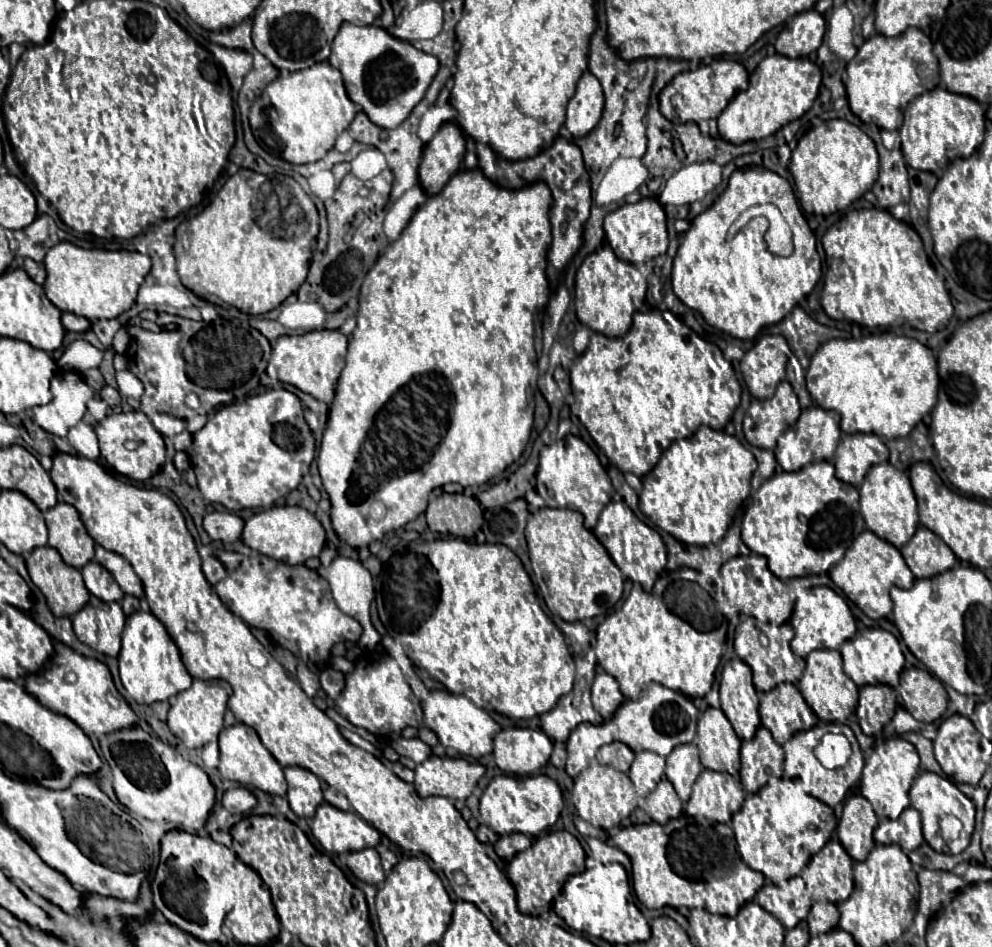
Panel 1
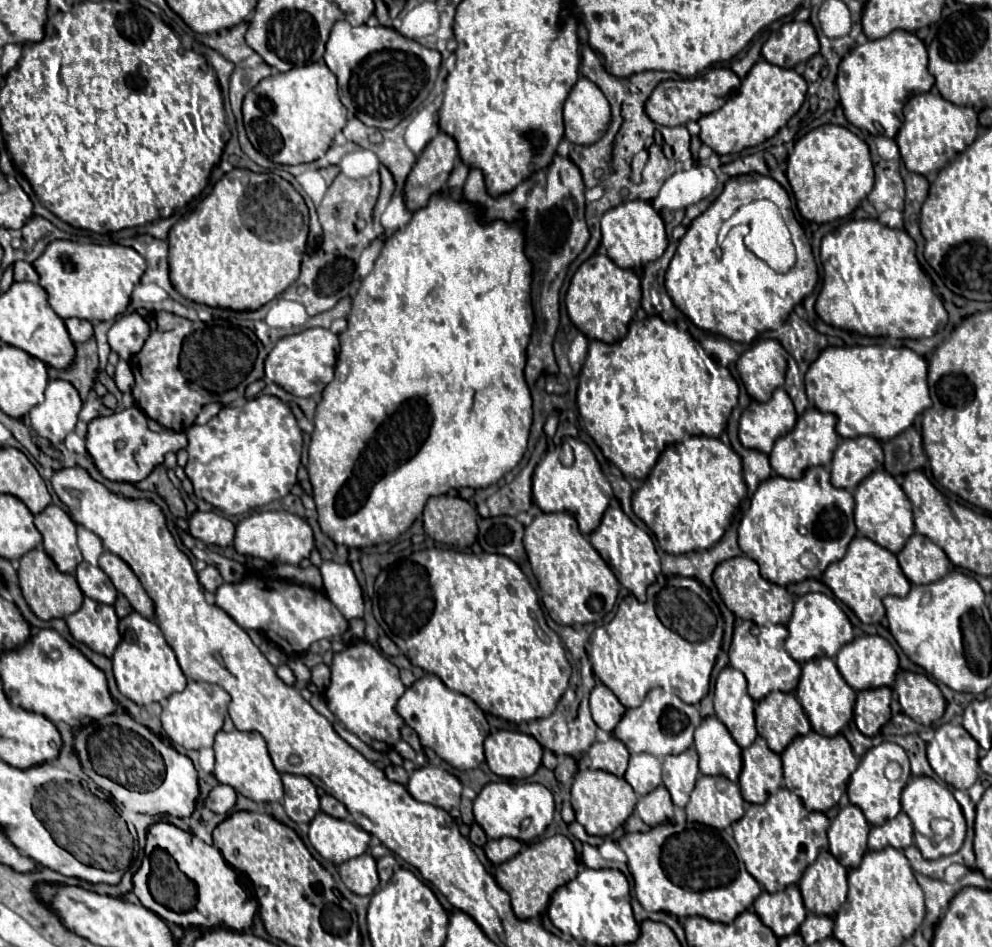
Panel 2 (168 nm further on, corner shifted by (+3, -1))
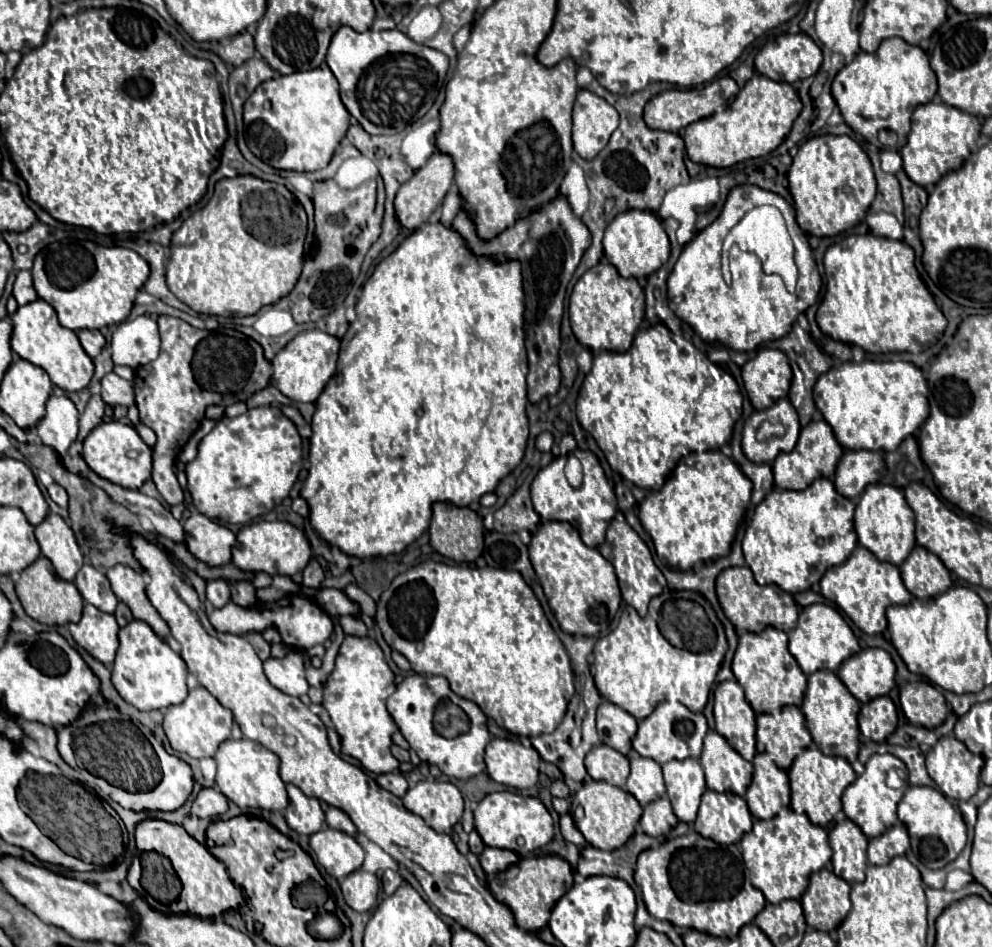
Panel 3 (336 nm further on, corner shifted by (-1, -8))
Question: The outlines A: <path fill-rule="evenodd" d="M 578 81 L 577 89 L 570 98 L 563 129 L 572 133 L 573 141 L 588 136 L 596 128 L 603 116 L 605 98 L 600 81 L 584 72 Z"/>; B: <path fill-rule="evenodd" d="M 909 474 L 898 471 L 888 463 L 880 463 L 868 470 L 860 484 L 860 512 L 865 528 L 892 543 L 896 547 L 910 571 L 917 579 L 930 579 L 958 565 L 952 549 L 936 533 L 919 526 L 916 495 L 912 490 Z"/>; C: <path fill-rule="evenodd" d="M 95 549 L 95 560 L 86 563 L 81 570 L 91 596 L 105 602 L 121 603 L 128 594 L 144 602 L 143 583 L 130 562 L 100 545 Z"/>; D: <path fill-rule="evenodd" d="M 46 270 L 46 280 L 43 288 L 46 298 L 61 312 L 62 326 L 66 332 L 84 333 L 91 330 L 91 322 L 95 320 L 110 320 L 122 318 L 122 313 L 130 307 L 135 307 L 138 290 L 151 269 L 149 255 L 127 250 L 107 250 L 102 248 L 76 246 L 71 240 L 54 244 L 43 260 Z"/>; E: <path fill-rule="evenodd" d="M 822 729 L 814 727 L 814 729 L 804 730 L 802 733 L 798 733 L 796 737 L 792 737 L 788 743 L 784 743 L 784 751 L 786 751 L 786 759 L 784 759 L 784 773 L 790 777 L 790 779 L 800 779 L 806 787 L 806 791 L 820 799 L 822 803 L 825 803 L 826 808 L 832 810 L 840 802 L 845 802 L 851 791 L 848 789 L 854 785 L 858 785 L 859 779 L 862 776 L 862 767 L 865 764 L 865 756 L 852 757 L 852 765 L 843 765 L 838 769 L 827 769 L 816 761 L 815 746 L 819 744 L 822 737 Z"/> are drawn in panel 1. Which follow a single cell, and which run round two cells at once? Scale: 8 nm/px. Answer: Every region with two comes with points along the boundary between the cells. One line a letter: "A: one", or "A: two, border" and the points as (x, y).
A: one
B: two, border (918, 525), (913, 535), (899, 550)
C: two, border (95, 559), (112, 576), (125, 593)
D: two, border (61, 312), (72, 312), (87, 318), (90, 322)
E: one

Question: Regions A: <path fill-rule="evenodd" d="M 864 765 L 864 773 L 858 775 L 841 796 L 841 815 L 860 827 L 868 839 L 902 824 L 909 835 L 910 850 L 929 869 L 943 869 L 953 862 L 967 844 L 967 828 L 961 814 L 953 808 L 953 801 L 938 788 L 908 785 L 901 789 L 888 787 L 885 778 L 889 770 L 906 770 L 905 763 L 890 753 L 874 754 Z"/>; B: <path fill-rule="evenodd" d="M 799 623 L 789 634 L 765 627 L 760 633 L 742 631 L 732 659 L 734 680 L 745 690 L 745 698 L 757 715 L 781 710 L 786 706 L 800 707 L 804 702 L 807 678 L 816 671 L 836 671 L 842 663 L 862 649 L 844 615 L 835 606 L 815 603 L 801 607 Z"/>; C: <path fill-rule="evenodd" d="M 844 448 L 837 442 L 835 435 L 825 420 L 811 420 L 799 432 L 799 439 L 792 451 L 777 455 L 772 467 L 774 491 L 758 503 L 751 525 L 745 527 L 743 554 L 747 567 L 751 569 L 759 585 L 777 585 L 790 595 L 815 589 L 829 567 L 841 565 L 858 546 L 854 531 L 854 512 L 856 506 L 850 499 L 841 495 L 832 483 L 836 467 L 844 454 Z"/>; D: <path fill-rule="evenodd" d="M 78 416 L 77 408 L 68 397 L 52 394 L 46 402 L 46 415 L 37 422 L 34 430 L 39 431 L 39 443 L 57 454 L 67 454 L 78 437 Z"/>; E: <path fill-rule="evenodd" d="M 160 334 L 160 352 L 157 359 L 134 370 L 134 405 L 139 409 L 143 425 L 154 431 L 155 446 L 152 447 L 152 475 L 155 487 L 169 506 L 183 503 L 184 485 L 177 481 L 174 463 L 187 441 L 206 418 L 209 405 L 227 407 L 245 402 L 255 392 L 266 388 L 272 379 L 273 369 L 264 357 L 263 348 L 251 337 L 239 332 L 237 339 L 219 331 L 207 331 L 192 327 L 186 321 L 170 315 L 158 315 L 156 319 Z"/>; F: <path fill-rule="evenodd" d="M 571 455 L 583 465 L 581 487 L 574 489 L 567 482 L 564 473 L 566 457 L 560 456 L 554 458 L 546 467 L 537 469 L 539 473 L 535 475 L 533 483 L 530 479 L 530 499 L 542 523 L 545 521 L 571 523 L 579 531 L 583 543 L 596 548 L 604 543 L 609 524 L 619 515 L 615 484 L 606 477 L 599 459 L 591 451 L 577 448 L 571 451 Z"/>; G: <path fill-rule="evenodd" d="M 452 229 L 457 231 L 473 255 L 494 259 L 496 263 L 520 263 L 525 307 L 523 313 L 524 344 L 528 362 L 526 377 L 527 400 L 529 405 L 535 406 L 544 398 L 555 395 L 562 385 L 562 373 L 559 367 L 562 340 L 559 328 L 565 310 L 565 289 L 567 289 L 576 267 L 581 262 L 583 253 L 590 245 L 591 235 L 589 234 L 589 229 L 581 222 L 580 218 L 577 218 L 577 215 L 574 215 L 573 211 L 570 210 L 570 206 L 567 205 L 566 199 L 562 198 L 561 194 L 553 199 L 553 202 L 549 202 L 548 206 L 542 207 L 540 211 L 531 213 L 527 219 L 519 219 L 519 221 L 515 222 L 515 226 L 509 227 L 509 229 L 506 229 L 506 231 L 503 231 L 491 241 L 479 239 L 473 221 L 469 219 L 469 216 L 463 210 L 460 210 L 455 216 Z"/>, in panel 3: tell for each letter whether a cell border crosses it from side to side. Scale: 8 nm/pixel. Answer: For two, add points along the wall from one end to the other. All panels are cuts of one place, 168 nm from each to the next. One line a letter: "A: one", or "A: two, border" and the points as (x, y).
A: two, border (905, 788), (896, 804), (896, 816), (899, 822)
B: two, border (788, 634), (788, 650), (807, 676)
C: two, border (831, 479), (820, 476), (799, 490), (775, 487)
D: one
E: one
F: one
G: one

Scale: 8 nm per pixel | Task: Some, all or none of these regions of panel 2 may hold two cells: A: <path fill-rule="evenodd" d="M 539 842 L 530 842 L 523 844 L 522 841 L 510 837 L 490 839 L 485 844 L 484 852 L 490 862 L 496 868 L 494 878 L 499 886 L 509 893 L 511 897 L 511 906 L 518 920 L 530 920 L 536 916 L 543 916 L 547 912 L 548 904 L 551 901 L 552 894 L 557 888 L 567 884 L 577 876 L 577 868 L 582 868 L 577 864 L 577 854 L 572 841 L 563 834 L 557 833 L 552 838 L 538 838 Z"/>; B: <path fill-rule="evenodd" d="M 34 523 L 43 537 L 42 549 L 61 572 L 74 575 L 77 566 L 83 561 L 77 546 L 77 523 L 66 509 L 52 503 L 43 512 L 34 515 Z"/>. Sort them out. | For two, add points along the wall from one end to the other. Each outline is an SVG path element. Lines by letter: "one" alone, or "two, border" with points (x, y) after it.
A: two, border (523, 844), (514, 855), (495, 867)
B: one

